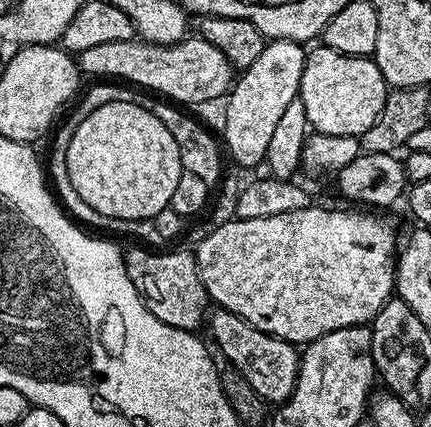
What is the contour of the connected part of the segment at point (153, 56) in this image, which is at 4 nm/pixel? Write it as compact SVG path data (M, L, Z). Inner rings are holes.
M134 37L129 40L108 41L107 44L94 45L89 49L83 49L76 56L77 65L81 69L82 76L92 78L97 81L124 81L129 85L136 85L149 93L156 93L166 100L177 105L185 103L209 103L212 99L220 100L228 96L235 82L235 68L211 41L200 37L186 37L179 43L146 43L140 38Z

